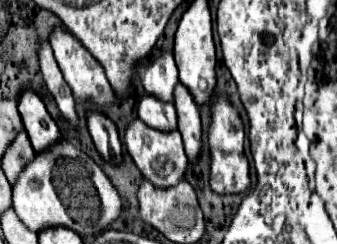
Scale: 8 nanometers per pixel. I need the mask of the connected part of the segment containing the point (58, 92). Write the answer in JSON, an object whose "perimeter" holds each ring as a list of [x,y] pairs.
{"perimeter":[[[42,44],[40,46],[40,68],[42,68],[42,76],[44,76],[44,82],[50,90],[50,94],[54,96],[56,104],[58,104],[58,110],[60,114],[74,126],[78,128],[78,114],[76,114],[76,108],[74,108],[74,98],[72,98],[72,90],[68,88],[66,80],[62,78],[62,72],[54,60],[54,54],[52,54],[52,48],[50,44]]]}

